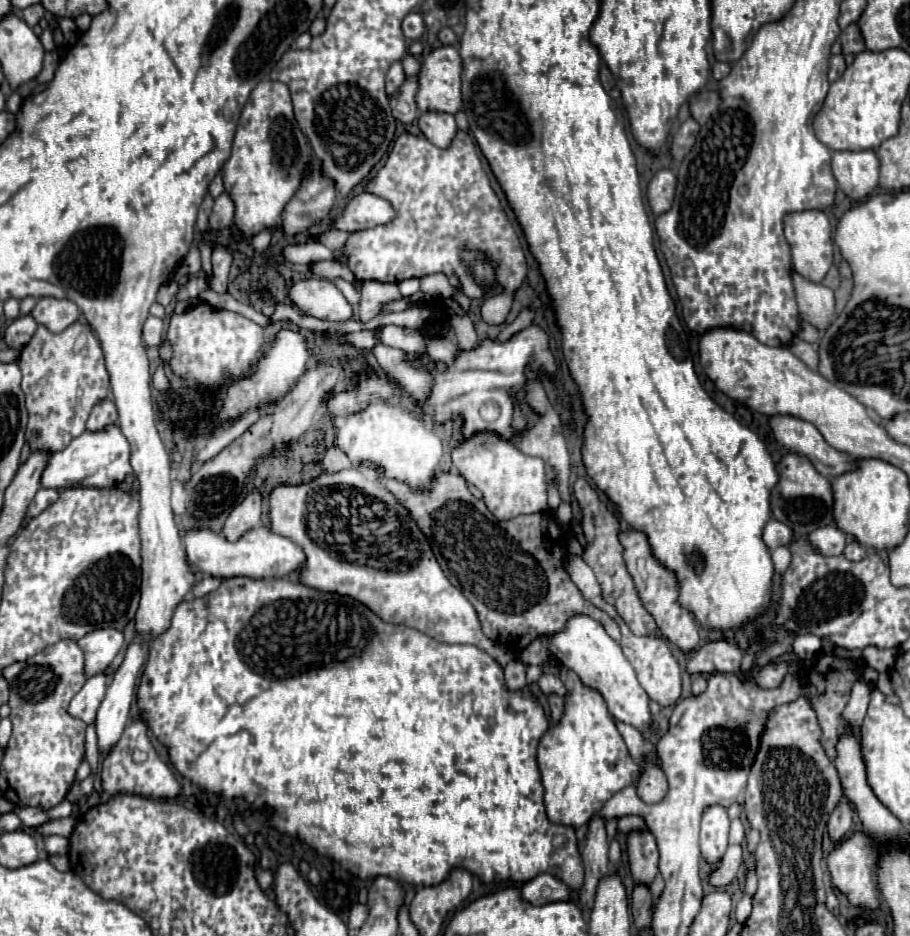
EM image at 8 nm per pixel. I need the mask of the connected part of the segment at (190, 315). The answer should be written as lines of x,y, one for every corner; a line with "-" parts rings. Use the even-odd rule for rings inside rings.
207,302
191,306
183,314
175,314
169,322
167,338
173,344
173,360
171,360
169,366
171,366
173,372
177,372
189,384
211,386
211,384
223,382
225,378
239,378
239,376
247,374
247,370
255,364
255,360
263,352
263,330
261,330
261,326
257,326
255,322
251,322
251,320
247,320
247,318
235,314
235,312
213,308

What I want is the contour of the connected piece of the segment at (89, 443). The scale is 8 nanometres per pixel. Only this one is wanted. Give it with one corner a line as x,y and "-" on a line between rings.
107,426
101,432
83,432
81,436
73,438
65,450
51,454
41,474
41,488
111,488
119,486
127,474
131,474
127,438
117,426

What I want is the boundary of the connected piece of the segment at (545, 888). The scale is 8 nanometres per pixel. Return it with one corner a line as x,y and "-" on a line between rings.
541,874
521,886
521,898
535,906
541,906
549,902
569,900
569,888
563,882
559,882
555,876

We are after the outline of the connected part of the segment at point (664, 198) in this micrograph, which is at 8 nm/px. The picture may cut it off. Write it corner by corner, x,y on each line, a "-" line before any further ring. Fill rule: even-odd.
659,170
647,186
647,198
653,214
663,214
673,204
677,174
673,170

